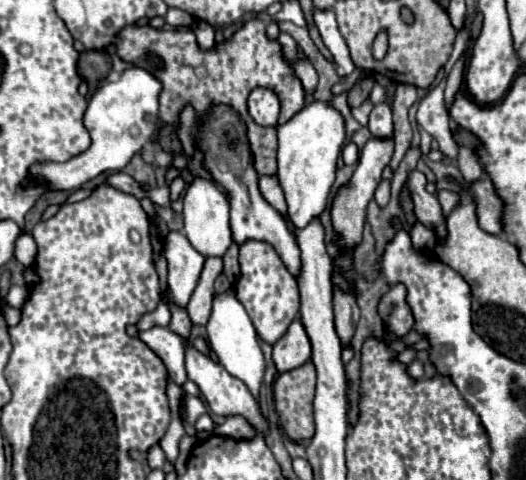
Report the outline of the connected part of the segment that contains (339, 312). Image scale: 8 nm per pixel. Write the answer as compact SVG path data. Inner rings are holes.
M335 290L333 308L335 308L335 330L337 330L337 336L341 340L341 346L347 348L351 344L355 326L359 322L359 306L357 306L353 294L345 294L341 290Z

